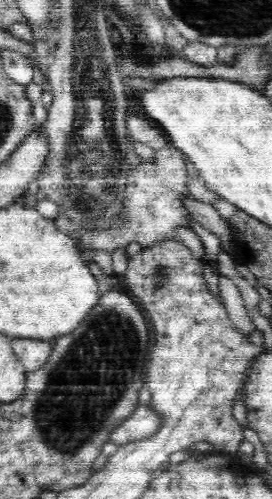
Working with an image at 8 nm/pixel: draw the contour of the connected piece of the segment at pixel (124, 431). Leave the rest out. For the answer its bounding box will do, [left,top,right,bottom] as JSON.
[108,404,162,445]

